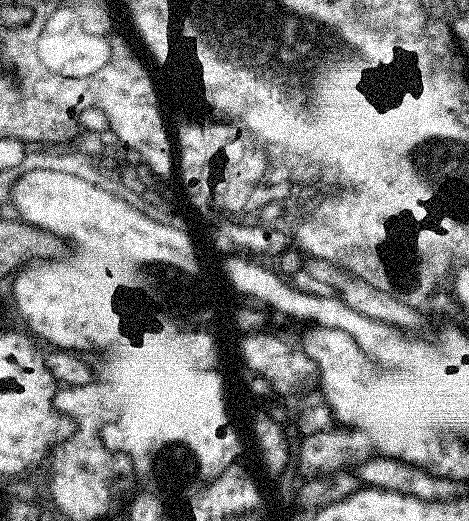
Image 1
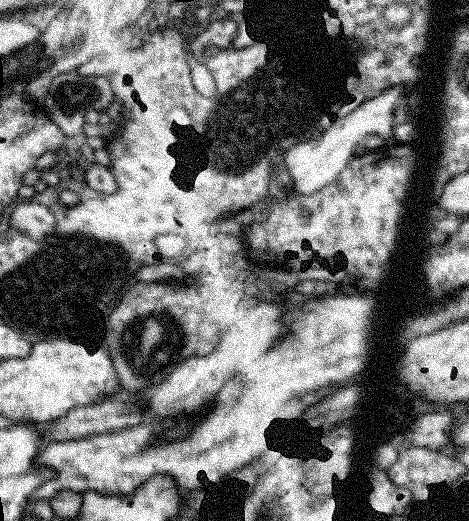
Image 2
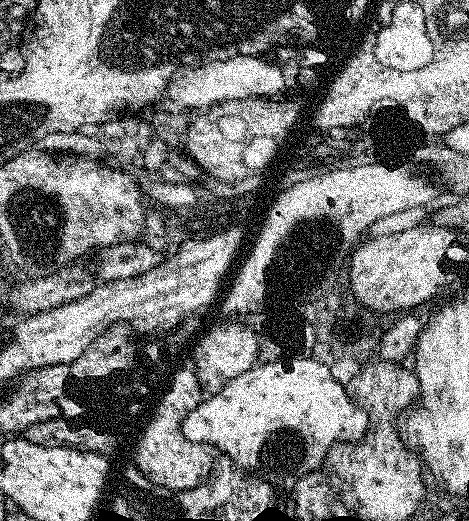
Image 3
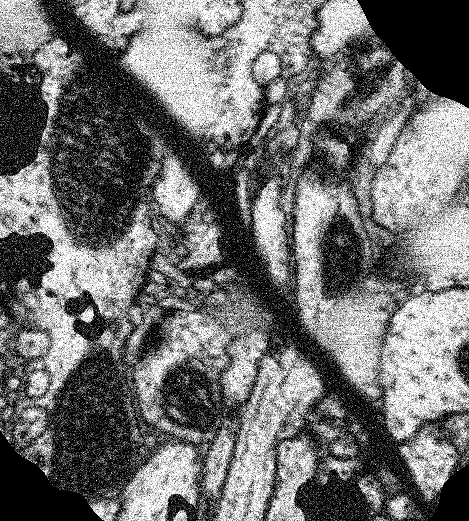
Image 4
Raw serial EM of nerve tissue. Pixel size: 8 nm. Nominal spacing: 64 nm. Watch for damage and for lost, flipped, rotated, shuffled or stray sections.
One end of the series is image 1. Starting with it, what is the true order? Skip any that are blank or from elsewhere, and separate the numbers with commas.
1, 3, 4, 2

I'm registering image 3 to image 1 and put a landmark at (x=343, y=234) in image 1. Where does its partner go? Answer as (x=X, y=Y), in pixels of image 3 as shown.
(x=91, y=203)

